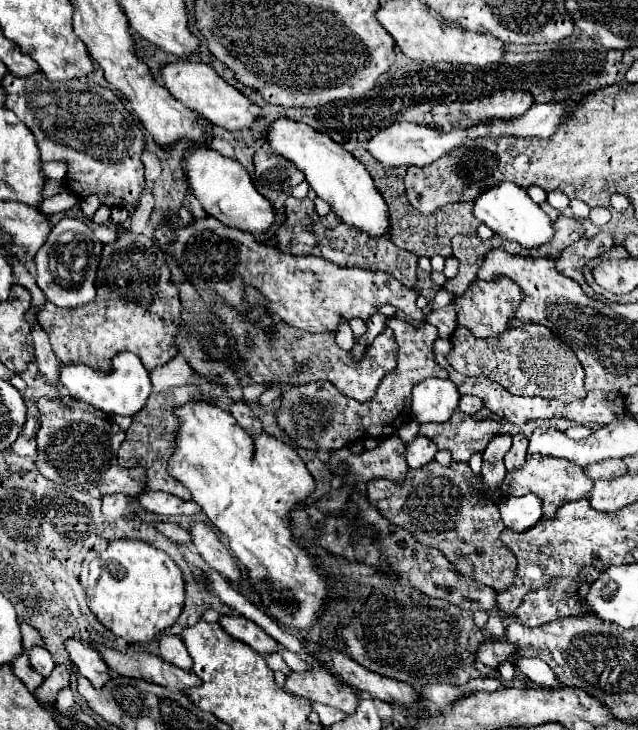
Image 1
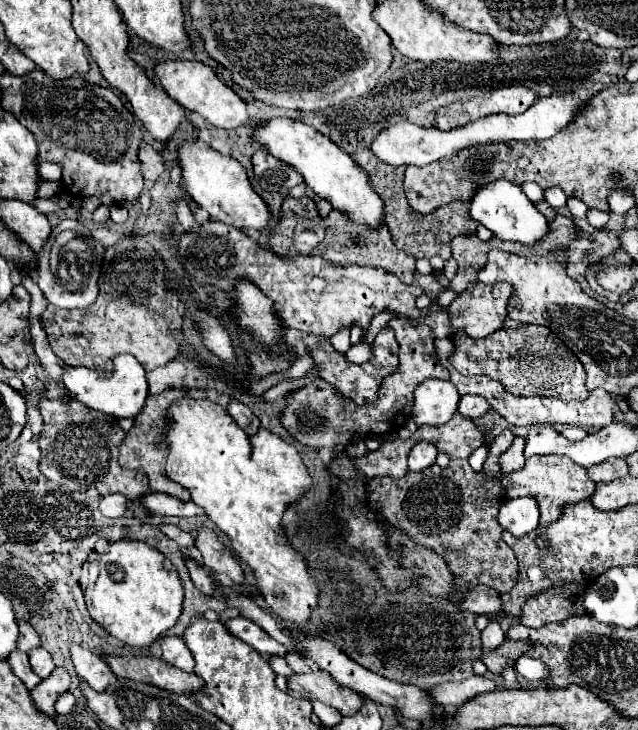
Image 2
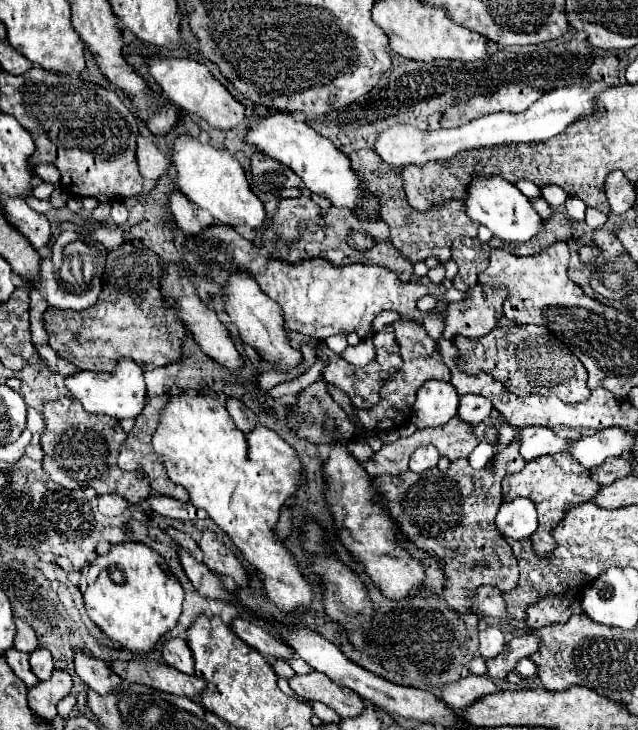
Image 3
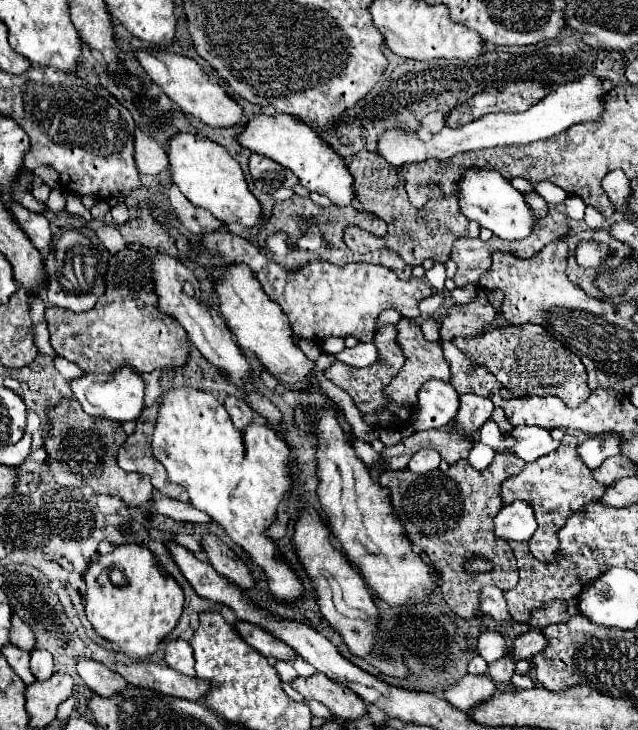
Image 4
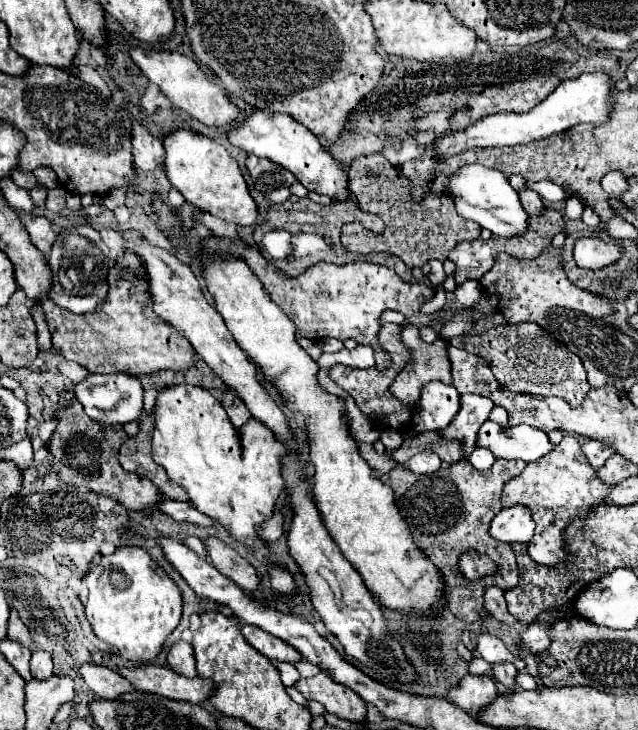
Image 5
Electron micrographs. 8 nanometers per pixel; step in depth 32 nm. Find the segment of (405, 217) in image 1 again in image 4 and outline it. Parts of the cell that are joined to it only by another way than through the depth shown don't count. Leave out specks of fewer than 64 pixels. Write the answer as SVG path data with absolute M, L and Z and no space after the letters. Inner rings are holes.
M362 150L360 154L356 154L352 158L348 168L350 168L350 174L354 178L352 188L356 192L358 202L362 204L362 208L380 216L388 224L388 232L384 238L378 238L366 230L346 228L344 230L344 244L352 252L366 254L372 250L380 250L384 246L384 248L398 252L406 264L420 266L428 258L438 260L438 262L446 262L454 240L466 236L468 220L464 216L460 216L460 210L458 210L454 196L436 198L436 200L430 200L424 208L414 208L408 200L400 168L388 164L378 152Z

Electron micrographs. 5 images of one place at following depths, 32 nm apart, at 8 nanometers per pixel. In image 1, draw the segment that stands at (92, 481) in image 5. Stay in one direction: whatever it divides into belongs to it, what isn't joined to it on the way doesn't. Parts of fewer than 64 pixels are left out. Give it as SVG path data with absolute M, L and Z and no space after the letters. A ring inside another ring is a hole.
M40 398L40 430L38 430L38 470L52 482L58 482L70 490L98 488L106 494L126 494L136 498L146 490L146 476L142 468L122 468L118 464L118 448L124 442L124 432L112 416L100 412L84 402L66 398ZM94 456L94 460L92 460Z

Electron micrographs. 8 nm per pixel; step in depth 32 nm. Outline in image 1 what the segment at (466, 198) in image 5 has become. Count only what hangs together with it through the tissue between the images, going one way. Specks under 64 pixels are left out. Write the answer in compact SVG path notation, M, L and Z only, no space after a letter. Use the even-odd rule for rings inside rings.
M500 182L488 190L484 190L476 200L474 200L474 208L472 208L474 218L482 220L488 228L494 230L494 234L506 238L506 240L514 240L524 248L538 248L544 242L550 240L550 236L554 234L552 222L546 216L546 212L530 200L530 196L526 194L524 188L520 188L518 184L512 182Z

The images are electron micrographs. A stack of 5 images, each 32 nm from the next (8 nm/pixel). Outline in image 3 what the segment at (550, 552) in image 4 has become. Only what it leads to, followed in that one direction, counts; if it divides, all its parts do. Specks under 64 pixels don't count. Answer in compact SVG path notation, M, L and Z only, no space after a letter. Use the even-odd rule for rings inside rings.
M562 450L558 454L530 460L526 462L526 468L522 468L522 472L506 476L502 484L502 496L504 502L510 502L514 498L528 498L534 502L538 512L538 530L532 534L532 550L538 556L548 556L556 546L552 530L562 522L562 518L570 508L576 508L582 502L592 500L594 496L598 496L600 488L602 486L596 480L592 480L590 470L584 468L568 450Z

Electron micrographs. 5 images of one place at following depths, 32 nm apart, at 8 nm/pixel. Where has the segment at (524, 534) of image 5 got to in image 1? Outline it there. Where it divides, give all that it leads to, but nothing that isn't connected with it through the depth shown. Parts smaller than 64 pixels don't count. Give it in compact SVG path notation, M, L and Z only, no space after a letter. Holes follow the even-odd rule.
M526 494L522 498L502 498L500 500L500 518L502 524L506 528L512 528L514 532L526 532L532 526L538 524L538 520L542 518L542 510L540 510L540 498Z

